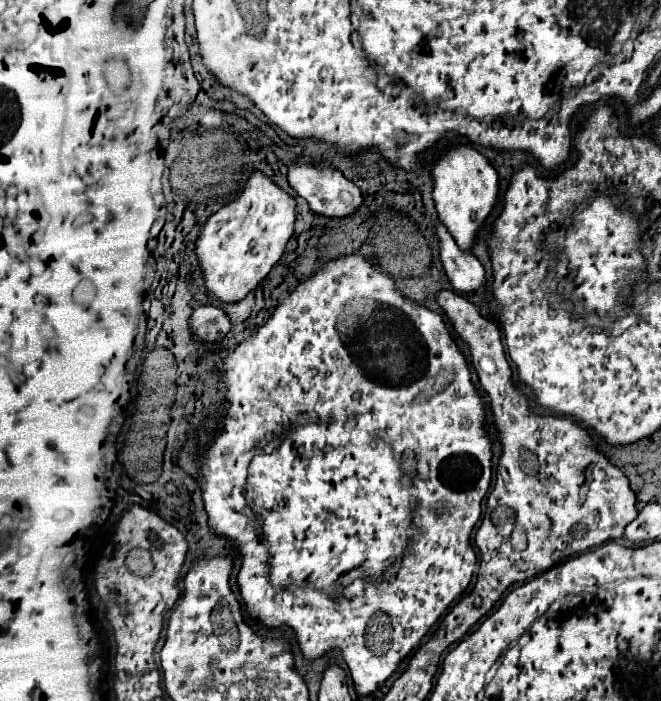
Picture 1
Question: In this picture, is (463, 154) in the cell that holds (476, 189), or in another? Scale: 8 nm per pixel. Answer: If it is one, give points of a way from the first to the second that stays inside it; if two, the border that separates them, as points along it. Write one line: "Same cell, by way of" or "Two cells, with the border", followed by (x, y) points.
Same cell, by way of (470, 170)

